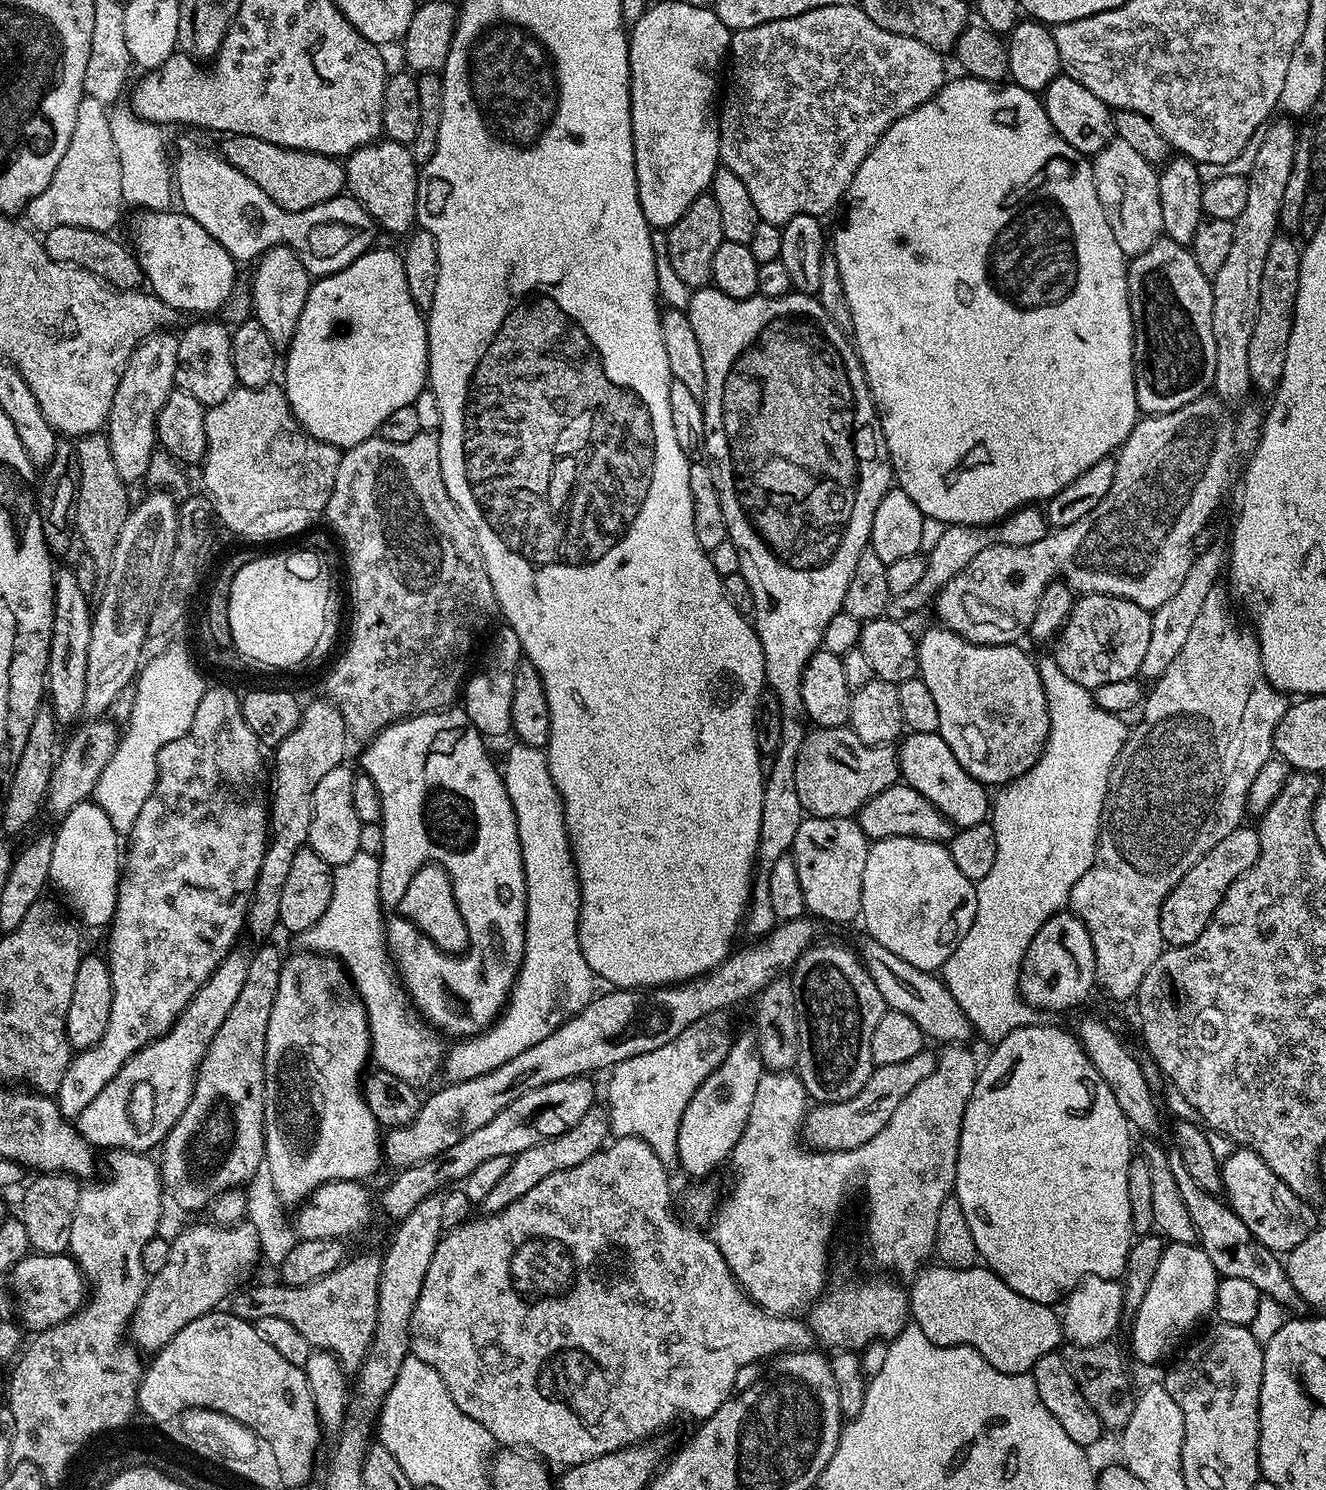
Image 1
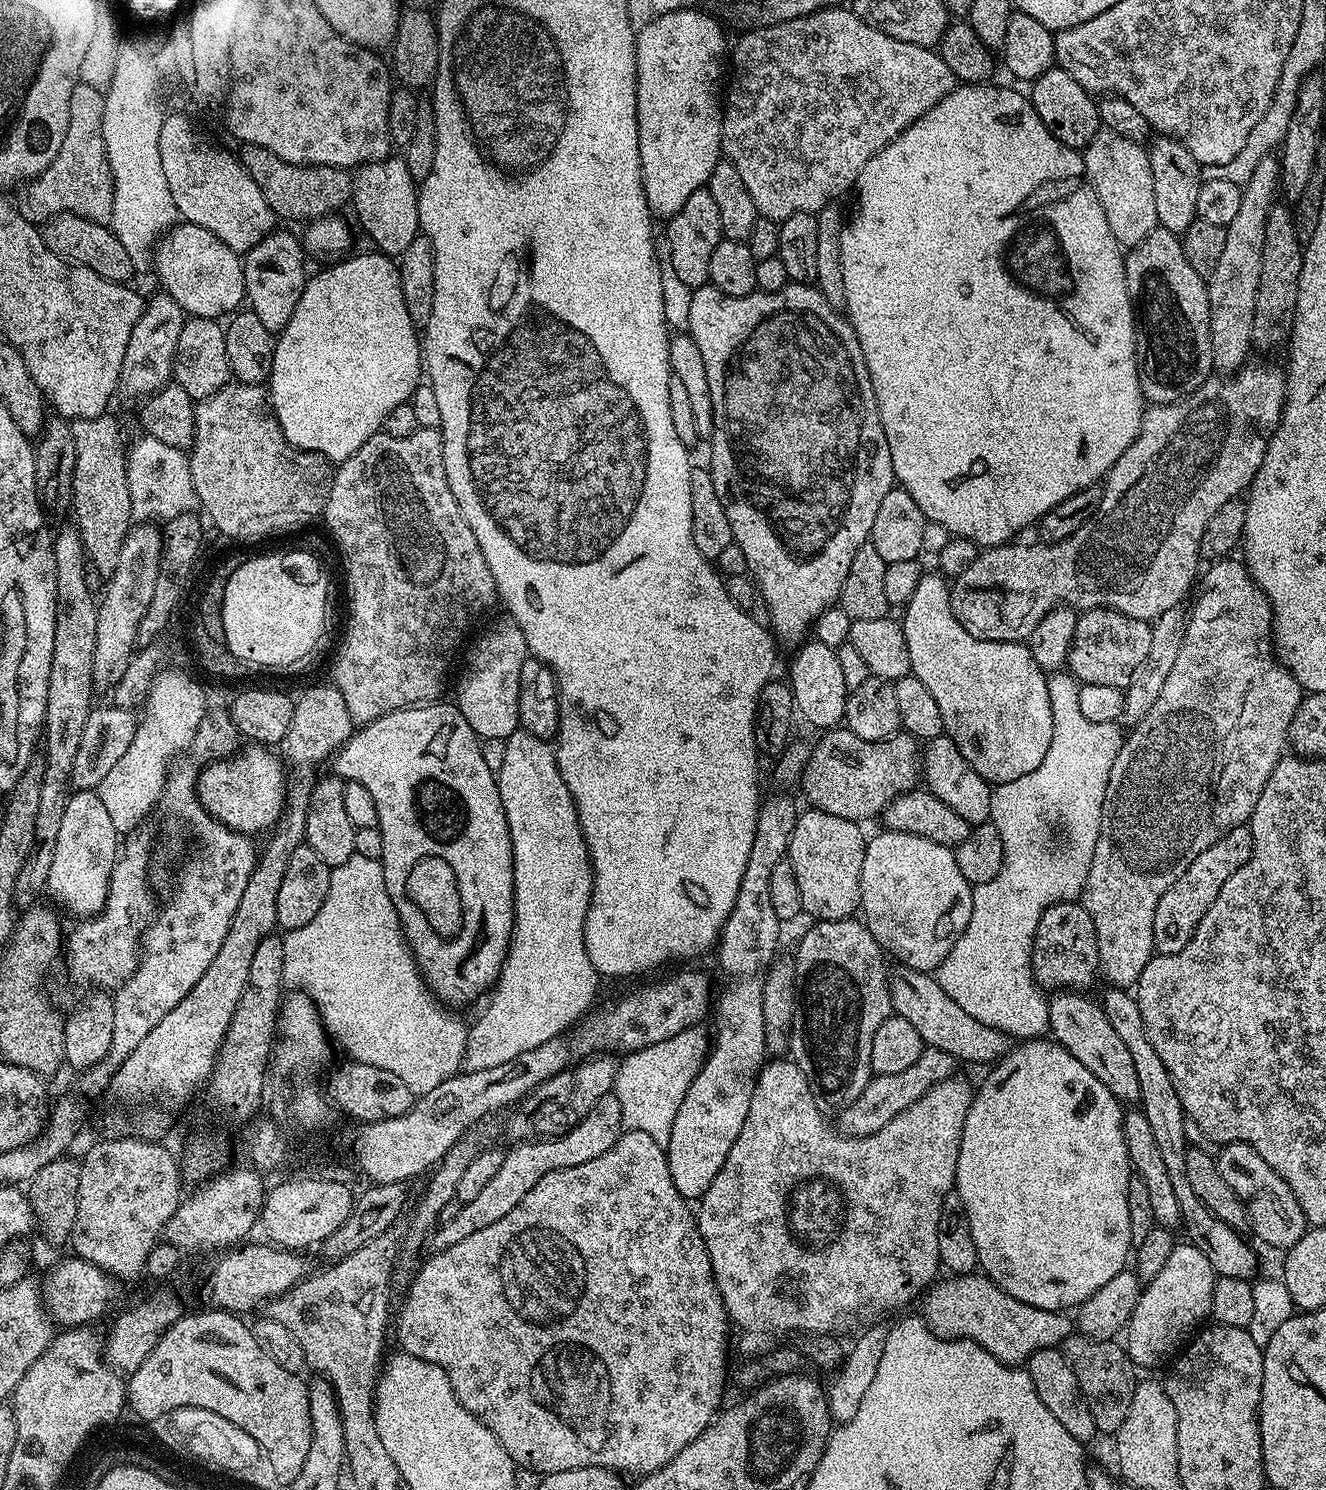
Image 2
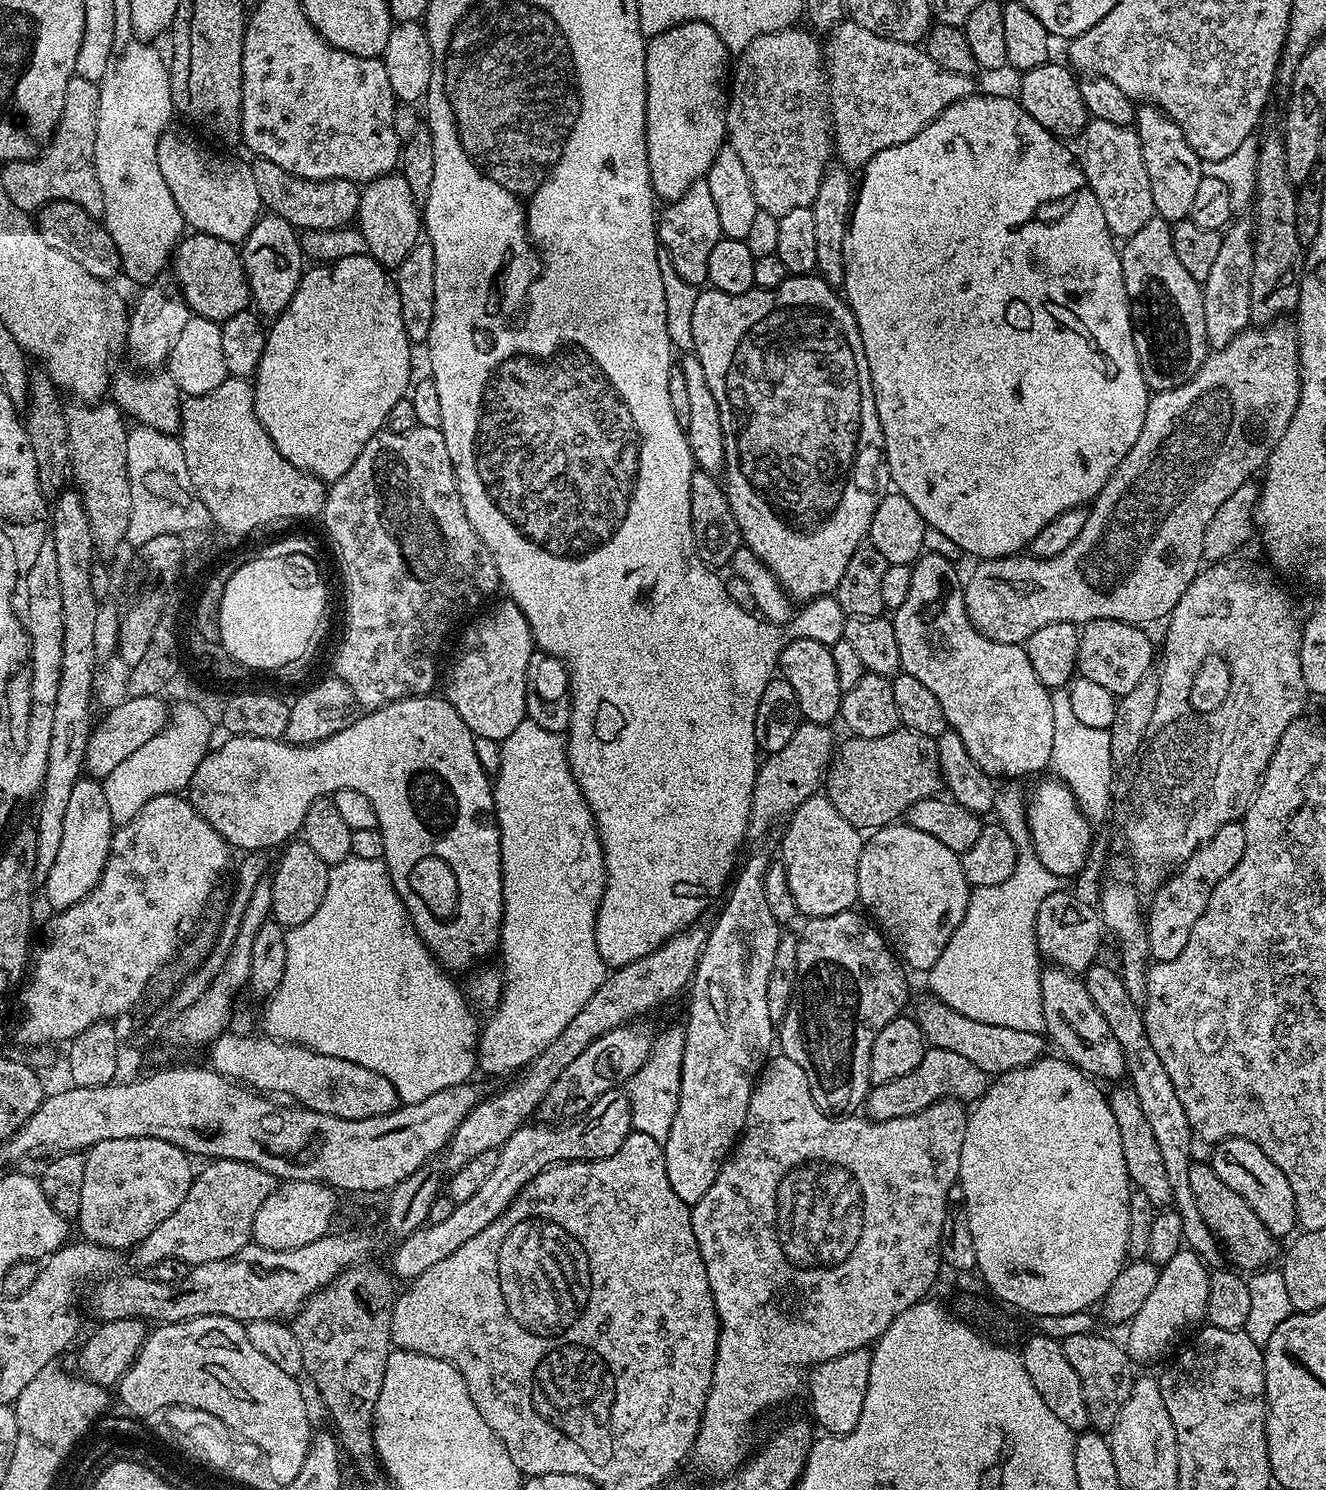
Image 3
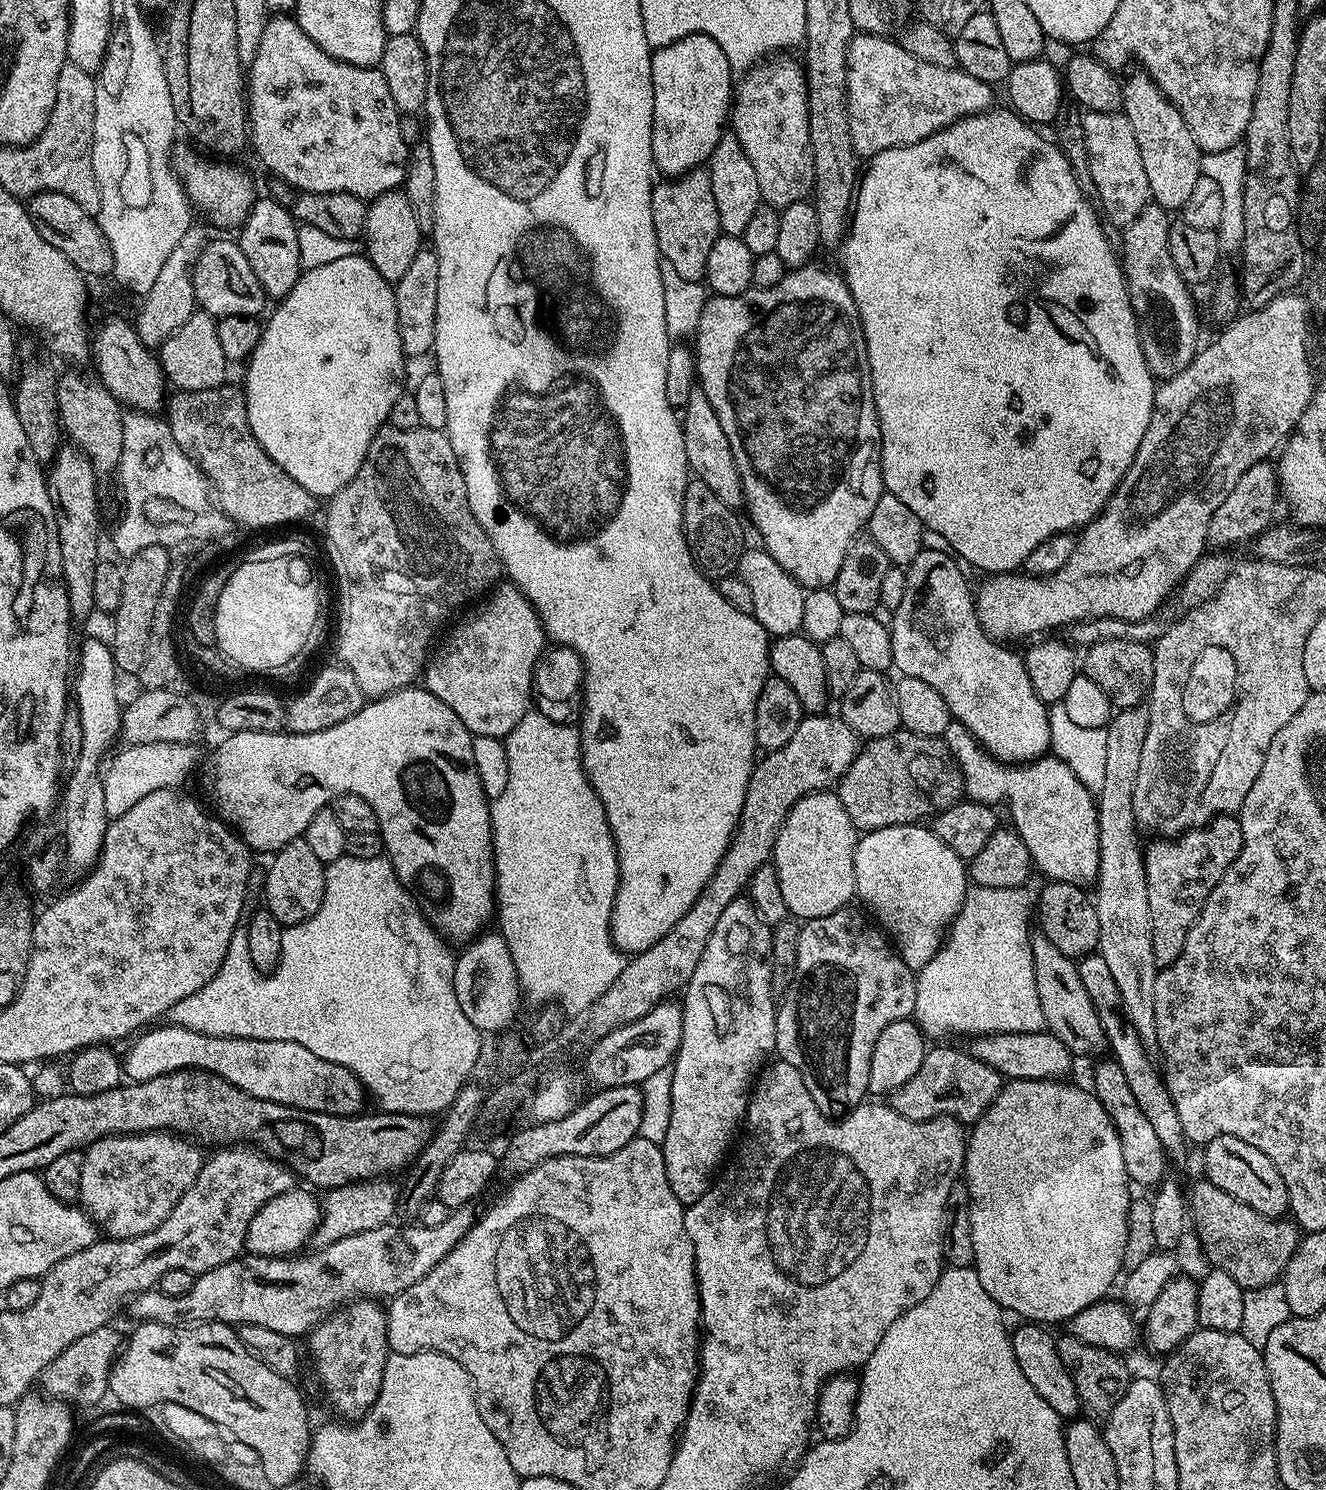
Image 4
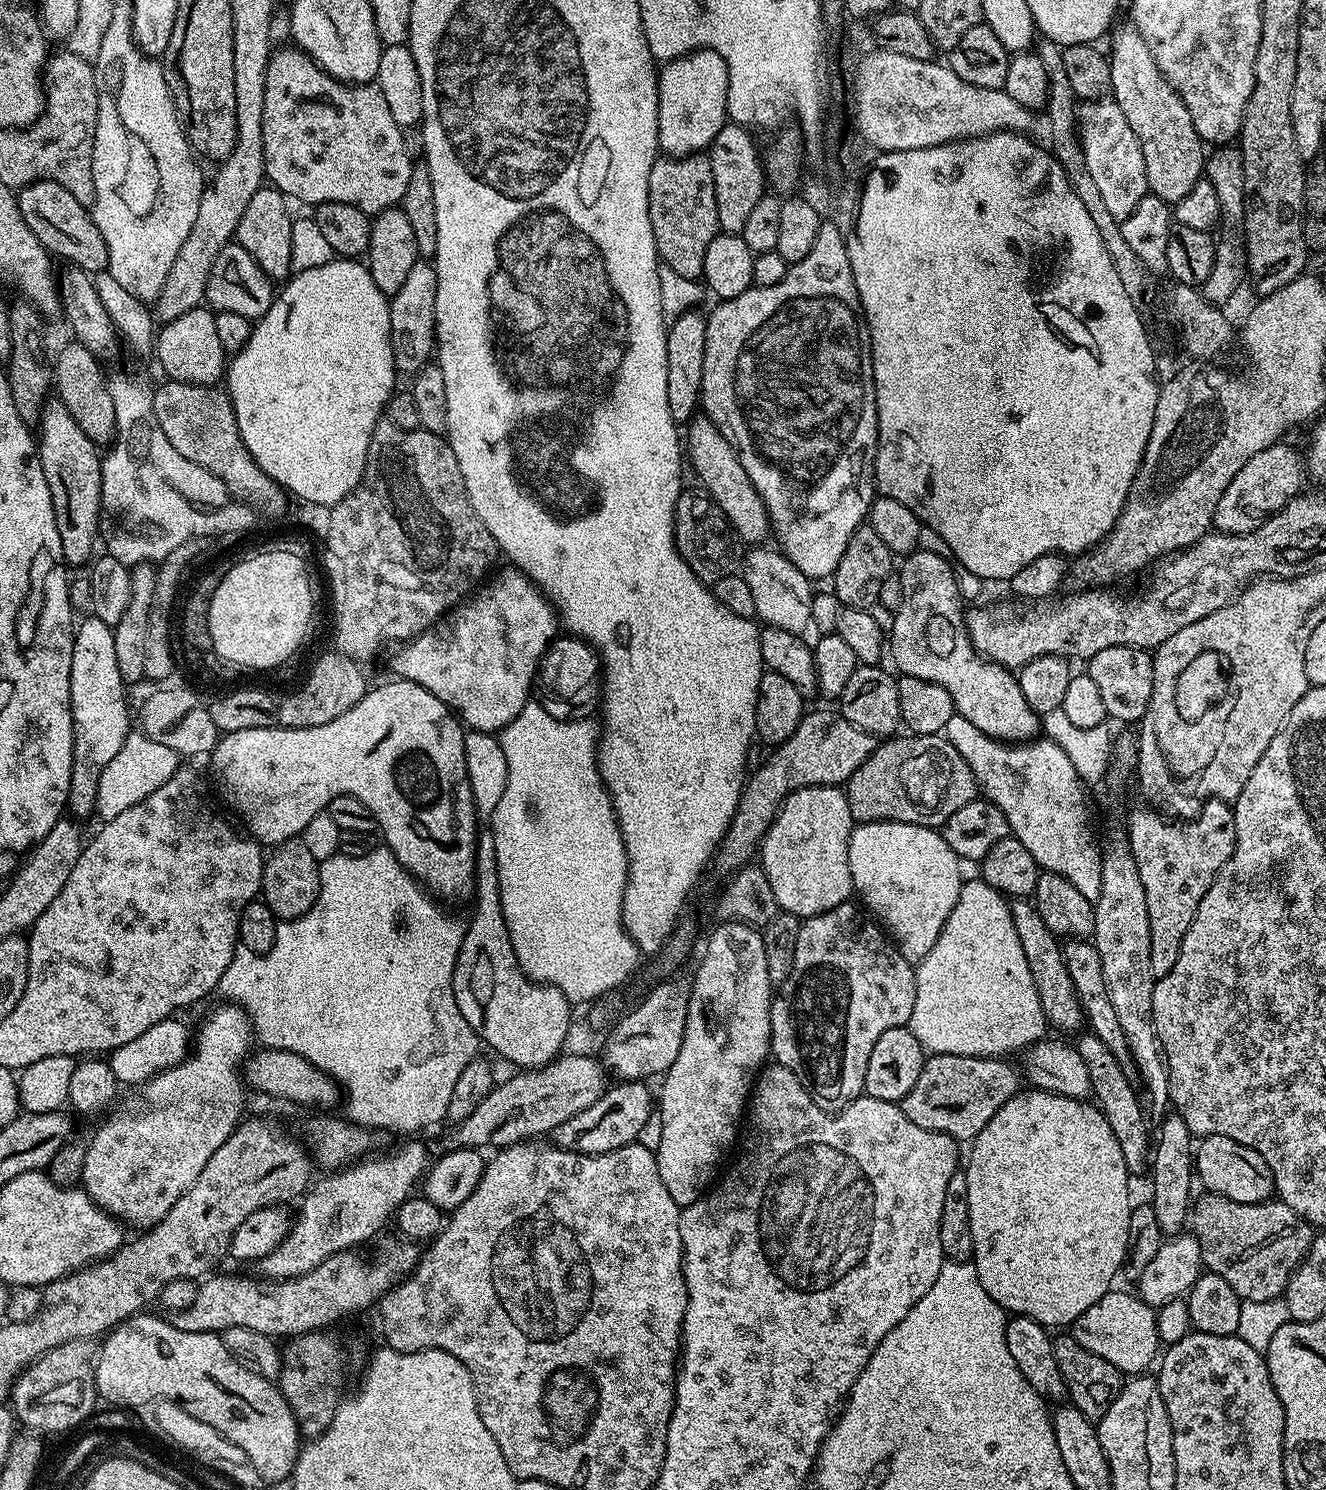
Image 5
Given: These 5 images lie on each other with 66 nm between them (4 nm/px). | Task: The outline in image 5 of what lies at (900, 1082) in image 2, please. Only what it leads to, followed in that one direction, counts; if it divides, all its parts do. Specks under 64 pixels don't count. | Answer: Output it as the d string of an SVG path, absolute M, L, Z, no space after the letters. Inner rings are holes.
M929 1055L922 1074L918 1074L918 1082L914 1082L910 1094L899 1101L900 1108L906 1118L910 1118L914 1126L922 1126L922 1130L941 1132L957 1142L971 1142L982 1126L1006 1106L1008 1099L1021 1091L1021 1073L1017 1065L1015 1068L1008 1062L994 1056Z

